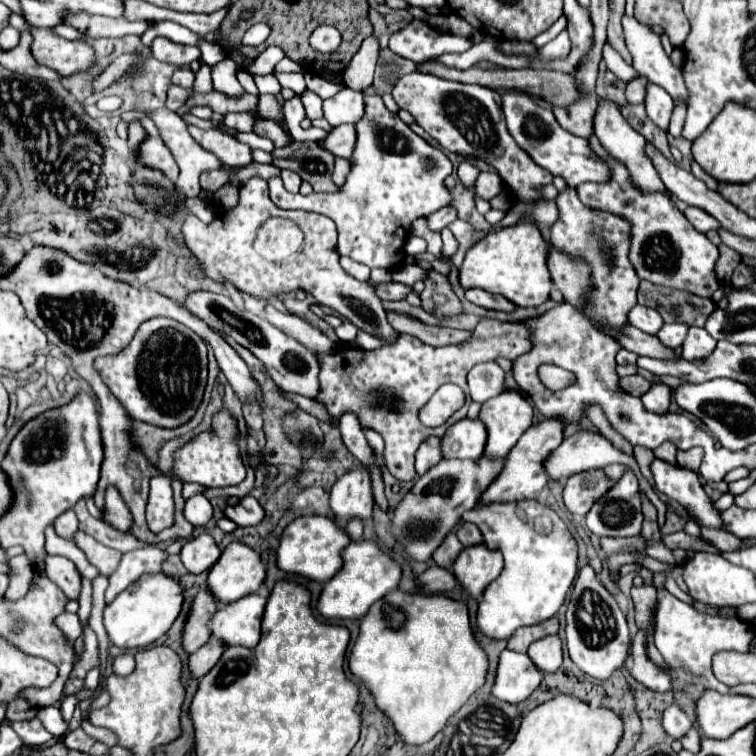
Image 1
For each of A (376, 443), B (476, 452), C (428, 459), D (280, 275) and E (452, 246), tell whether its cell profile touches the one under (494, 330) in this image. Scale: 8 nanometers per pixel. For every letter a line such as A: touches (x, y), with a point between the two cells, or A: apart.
A: touches (382, 439)
B: touches (453, 424)
C: touches (417, 449)
D: touches (395, 341)
E: apart

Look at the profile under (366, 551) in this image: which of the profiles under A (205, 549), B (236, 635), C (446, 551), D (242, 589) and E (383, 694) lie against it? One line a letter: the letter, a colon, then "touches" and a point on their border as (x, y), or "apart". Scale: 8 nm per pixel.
A: apart
B: apart
C: apart
D: apart
E: touches (375, 601)

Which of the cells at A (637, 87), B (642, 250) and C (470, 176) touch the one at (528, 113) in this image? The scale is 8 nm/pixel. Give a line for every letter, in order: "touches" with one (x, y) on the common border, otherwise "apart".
A: apart
B: touches (601, 158)
C: apart

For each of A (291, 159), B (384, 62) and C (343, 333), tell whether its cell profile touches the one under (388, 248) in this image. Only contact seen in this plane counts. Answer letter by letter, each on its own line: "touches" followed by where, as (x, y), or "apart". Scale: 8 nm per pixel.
A: touches (328, 191)
B: touches (375, 93)
C: apart

